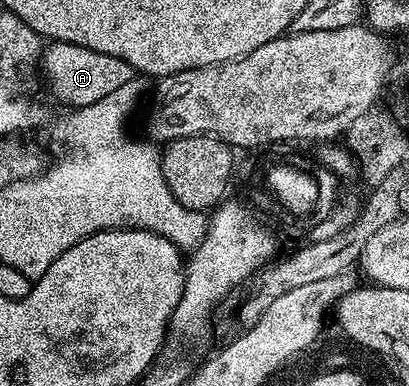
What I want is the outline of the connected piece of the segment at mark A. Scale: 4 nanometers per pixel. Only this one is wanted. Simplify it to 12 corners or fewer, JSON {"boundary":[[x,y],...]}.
{"boundary":[[49,41],[38,63],[68,108],[130,84],[126,60]]}

